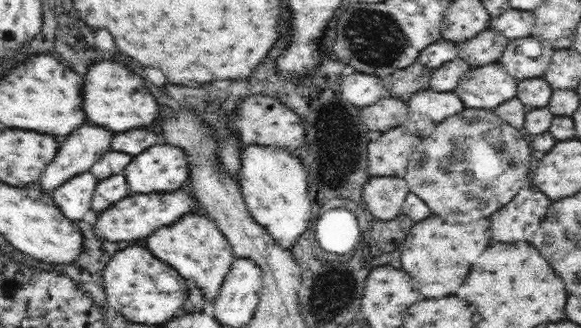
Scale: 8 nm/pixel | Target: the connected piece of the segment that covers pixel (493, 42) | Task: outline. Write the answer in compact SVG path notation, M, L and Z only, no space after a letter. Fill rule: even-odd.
M485 29L473 37L473 39L458 42L459 58L467 61L469 65L487 65L500 61L499 57L503 55L509 39L495 29Z

